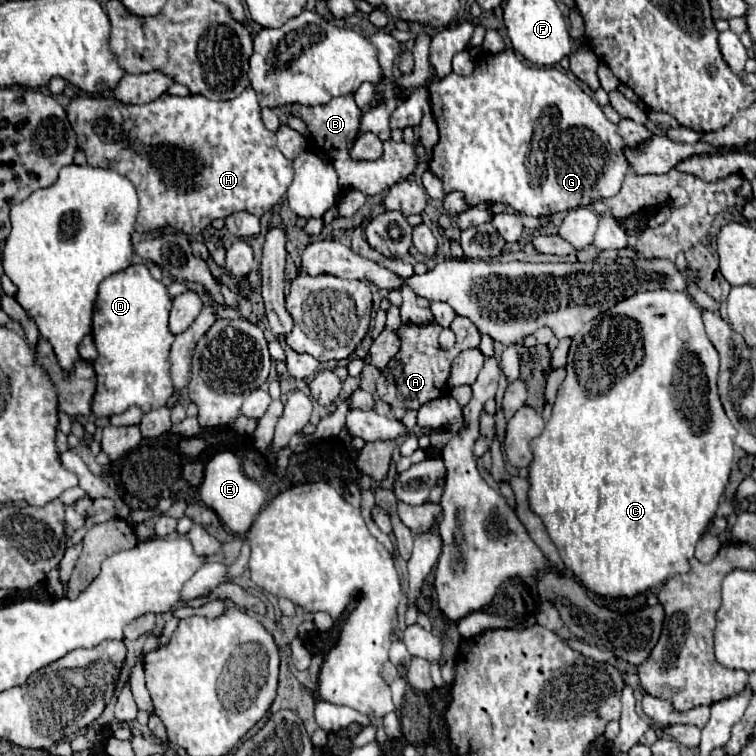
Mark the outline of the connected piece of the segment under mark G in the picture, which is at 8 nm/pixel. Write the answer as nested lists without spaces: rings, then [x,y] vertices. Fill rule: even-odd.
[[[506,50],[502,54],[484,54],[476,60],[476,70],[470,76],[458,76],[450,74],[442,78],[440,82],[430,82],[430,102],[432,102],[432,112],[440,128],[440,142],[432,150],[432,160],[430,160],[430,172],[436,174],[444,182],[444,190],[462,190],[466,194],[466,200],[470,204],[480,204],[480,202],[502,202],[506,206],[512,206],[518,214],[526,216],[544,216],[544,214],[556,214],[564,212],[570,208],[586,206],[586,202],[594,202],[600,198],[612,198],[620,192],[622,180],[628,170],[628,160],[624,156],[624,140],[616,132],[616,124],[612,124],[602,108],[582,90],[579,82],[570,78],[564,70],[557,68],[538,68],[522,62],[514,50]]]

